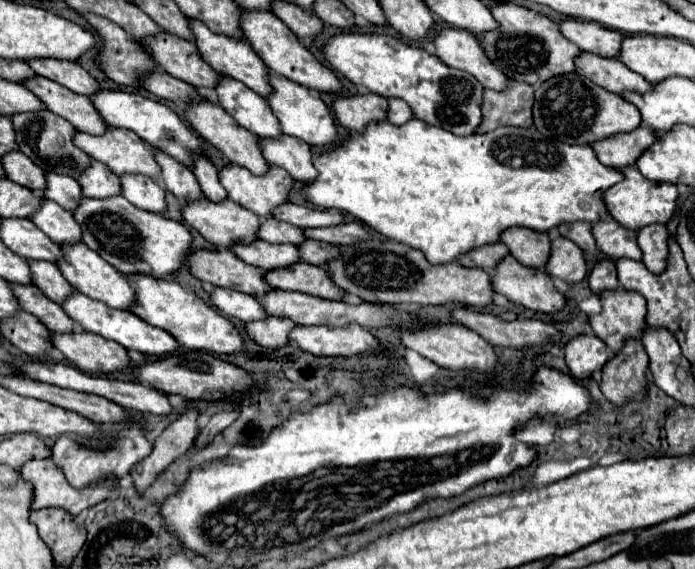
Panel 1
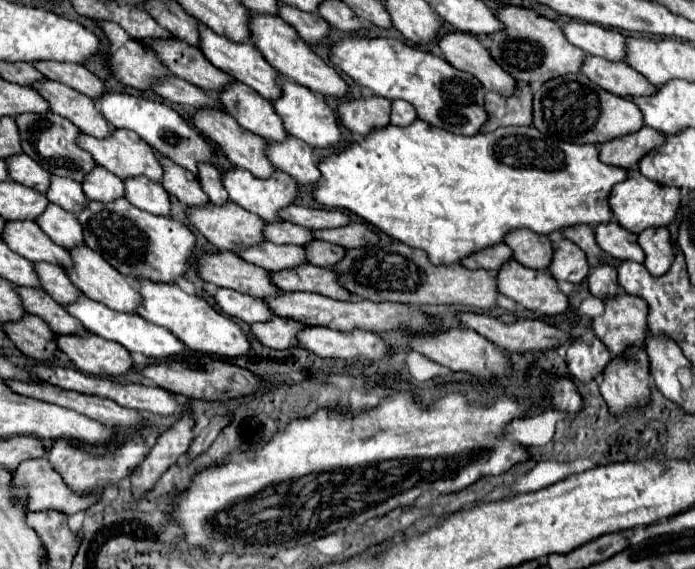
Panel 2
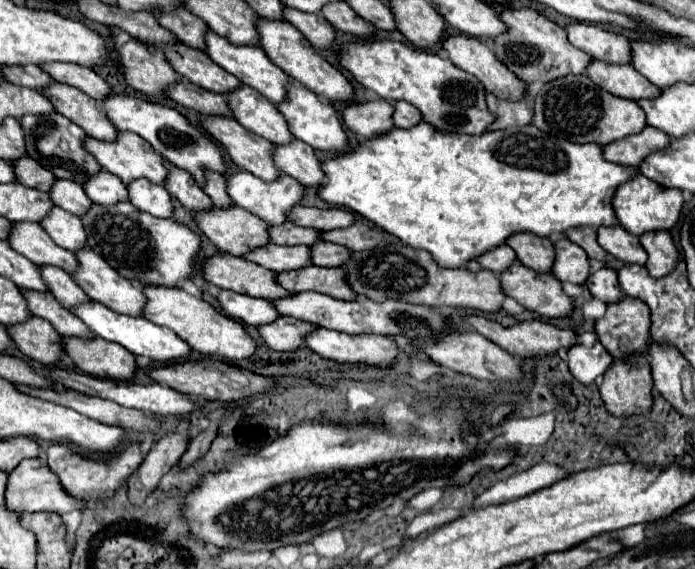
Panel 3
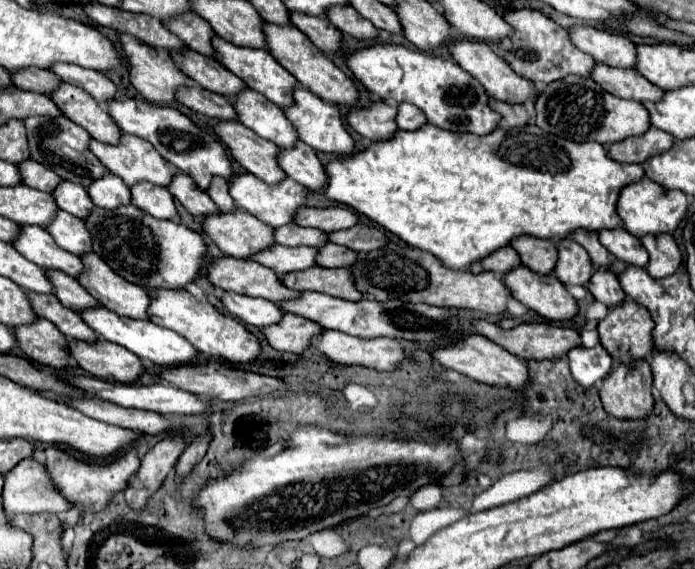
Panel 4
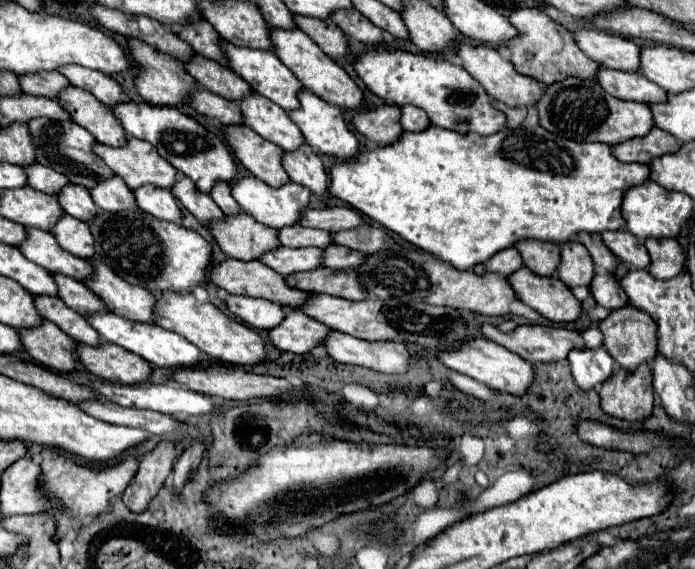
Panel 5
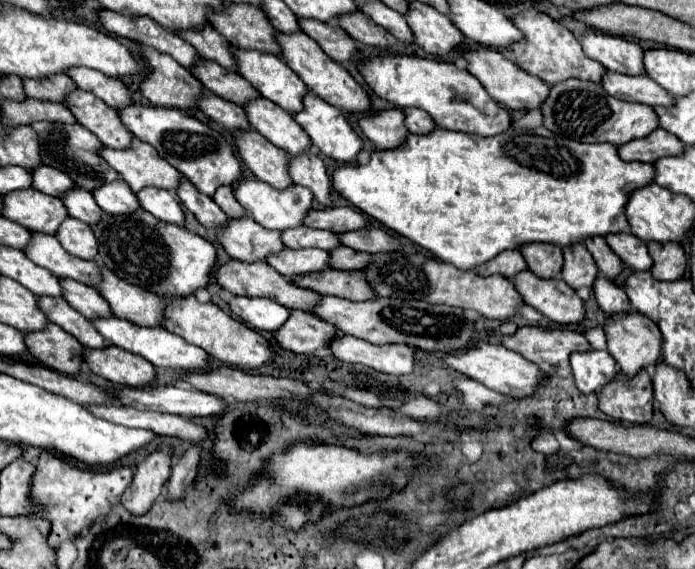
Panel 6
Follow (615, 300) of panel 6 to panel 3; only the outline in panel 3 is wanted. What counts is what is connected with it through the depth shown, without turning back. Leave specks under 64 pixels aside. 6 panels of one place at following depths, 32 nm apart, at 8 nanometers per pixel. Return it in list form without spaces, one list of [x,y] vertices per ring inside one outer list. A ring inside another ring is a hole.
[[[600,268],[588,278],[588,290],[594,298],[602,300],[604,304],[614,304],[624,298],[624,292],[618,284],[618,274],[610,268]]]

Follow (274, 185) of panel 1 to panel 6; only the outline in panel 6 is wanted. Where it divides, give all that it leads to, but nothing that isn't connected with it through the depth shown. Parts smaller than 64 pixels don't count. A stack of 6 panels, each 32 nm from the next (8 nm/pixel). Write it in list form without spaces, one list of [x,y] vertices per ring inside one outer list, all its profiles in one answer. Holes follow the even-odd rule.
[[[242,180],[236,188],[234,188],[234,196],[236,200],[246,208],[246,212],[264,228],[268,230],[288,230],[288,228],[296,228],[304,224],[304,218],[308,216],[308,212],[312,210],[312,192],[304,186],[290,186],[286,190],[276,190],[260,180]]]

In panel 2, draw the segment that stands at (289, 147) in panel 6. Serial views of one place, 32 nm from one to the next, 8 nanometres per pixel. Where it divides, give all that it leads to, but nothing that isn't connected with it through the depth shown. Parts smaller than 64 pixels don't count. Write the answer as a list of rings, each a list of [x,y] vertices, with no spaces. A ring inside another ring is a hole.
[[[236,82],[224,88],[220,92],[220,100],[226,112],[234,116],[242,128],[262,136],[268,142],[284,142],[288,138],[284,122],[276,114],[272,102],[258,92],[252,92],[246,84]]]

